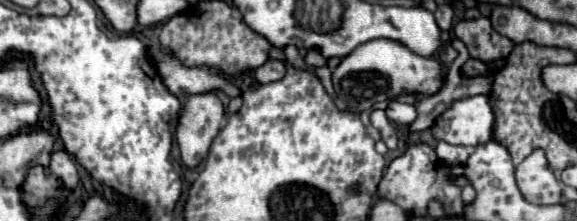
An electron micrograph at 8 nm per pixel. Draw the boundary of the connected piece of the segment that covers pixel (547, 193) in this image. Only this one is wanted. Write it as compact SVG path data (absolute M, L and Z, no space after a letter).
M534 149L518 167L516 167L518 189L524 199L536 205L552 205L560 201L560 183L548 167L548 159L542 149Z

